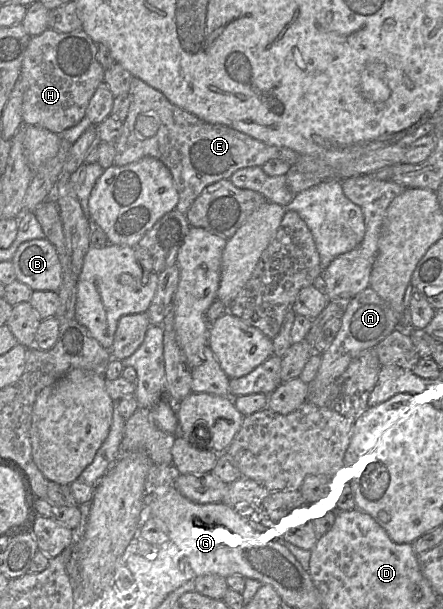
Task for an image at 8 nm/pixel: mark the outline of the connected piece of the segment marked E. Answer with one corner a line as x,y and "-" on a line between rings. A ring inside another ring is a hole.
133,77
129,89
130,107
119,139
115,143
115,166
125,166
145,157
153,157
170,170
179,193
176,209
186,214
203,190
222,179
230,179
237,170
262,166
272,159
294,165
298,153
290,148
257,140
222,124
206,122
171,103
159,90

